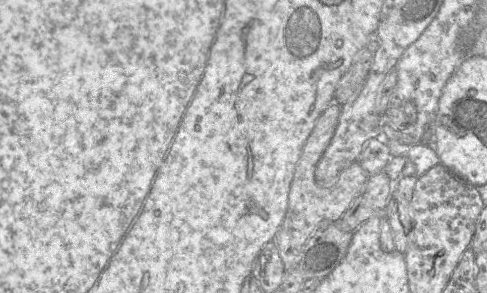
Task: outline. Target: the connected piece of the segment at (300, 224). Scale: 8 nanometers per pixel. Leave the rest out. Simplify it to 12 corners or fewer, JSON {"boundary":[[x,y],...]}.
{"boundary":[[333,102],[296,165],[274,236],[285,272],[309,237],[337,223],[368,181],[351,163],[331,187],[315,169],[338,124]]}

